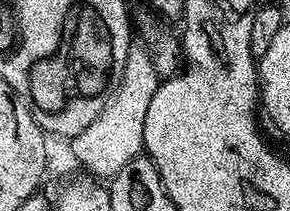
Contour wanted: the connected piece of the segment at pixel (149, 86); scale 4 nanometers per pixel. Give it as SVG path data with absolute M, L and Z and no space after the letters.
M130 46L119 89L111 97L103 113L99 113L99 117L91 121L91 125L87 125L83 133L70 138L78 168L84 169L98 180L109 181L119 173L119 169L123 169L123 165L127 165L127 161L144 152L143 121L147 118L147 109L151 106L151 97L155 97L158 82L159 76L155 73L152 55L144 46Z

